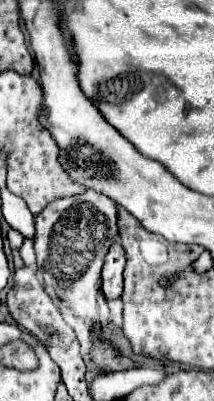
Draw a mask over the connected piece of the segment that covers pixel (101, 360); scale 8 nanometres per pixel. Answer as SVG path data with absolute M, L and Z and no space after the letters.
M99 341L93 343L93 347L91 347L91 359L103 371L121 371L121 369L125 369L125 365L121 365L119 359L117 359L115 349L111 345L105 345L105 343L99 343Z

